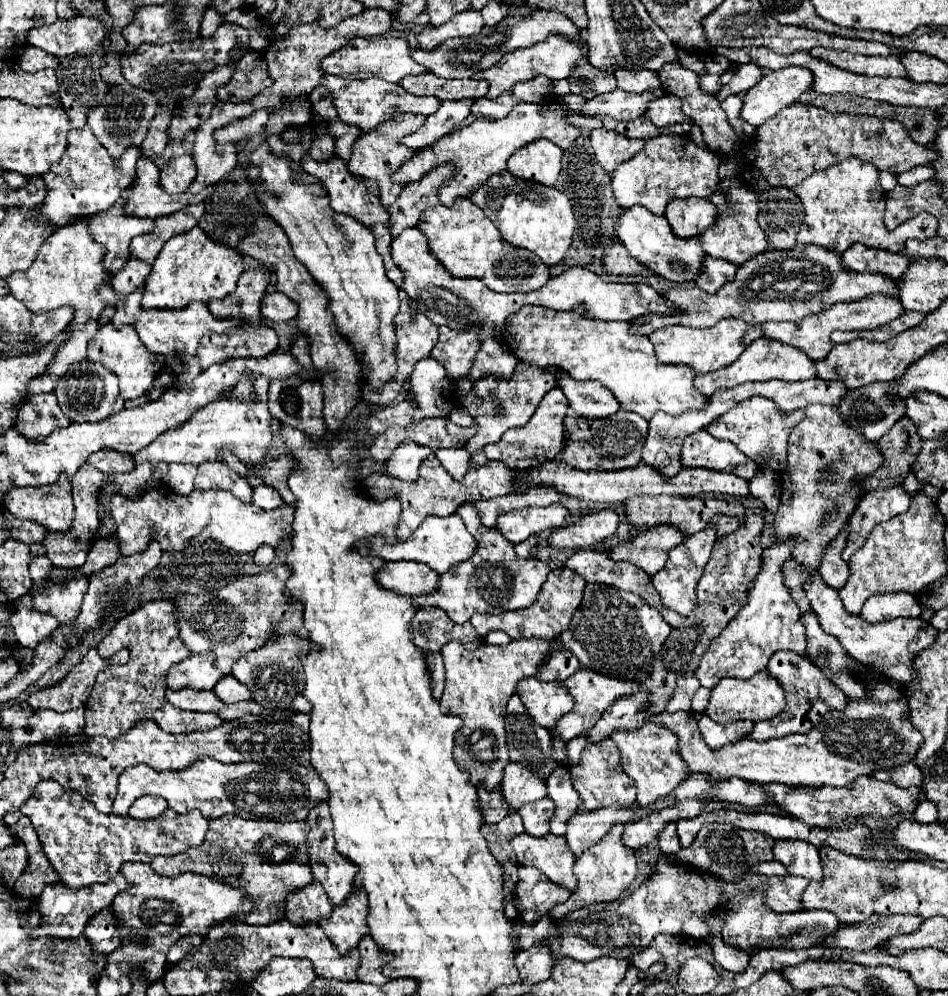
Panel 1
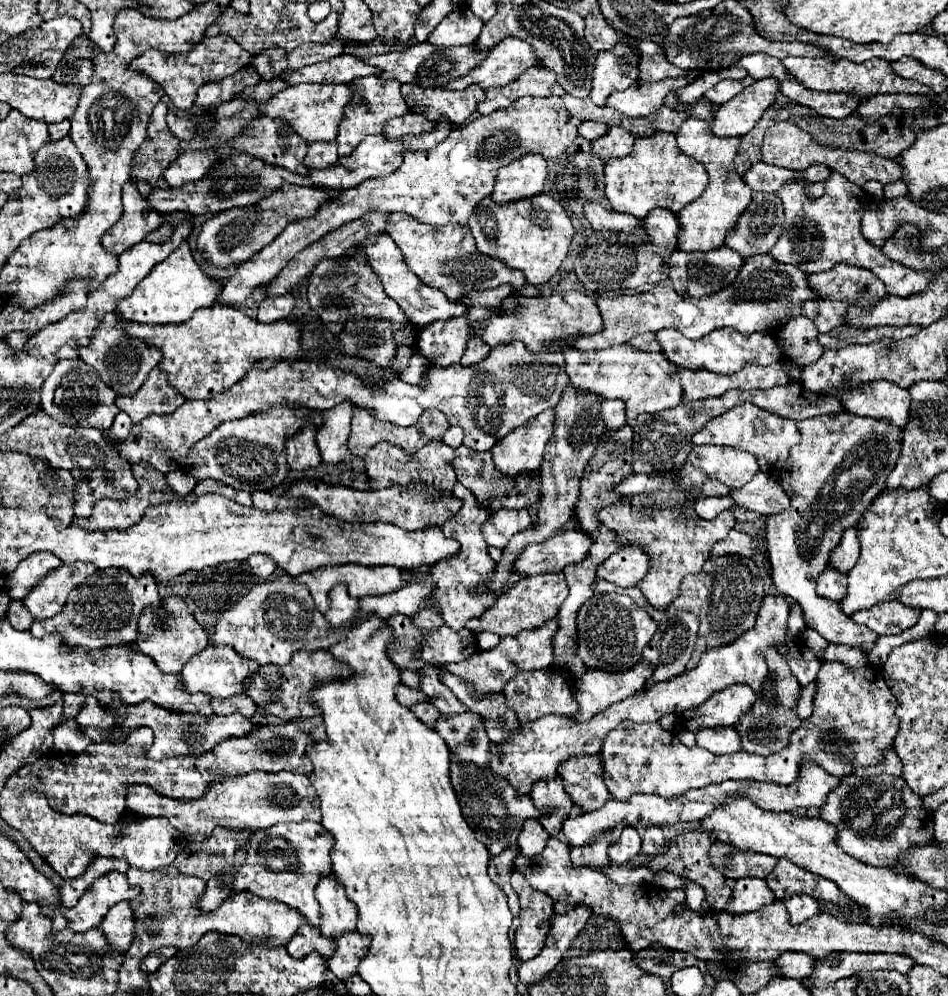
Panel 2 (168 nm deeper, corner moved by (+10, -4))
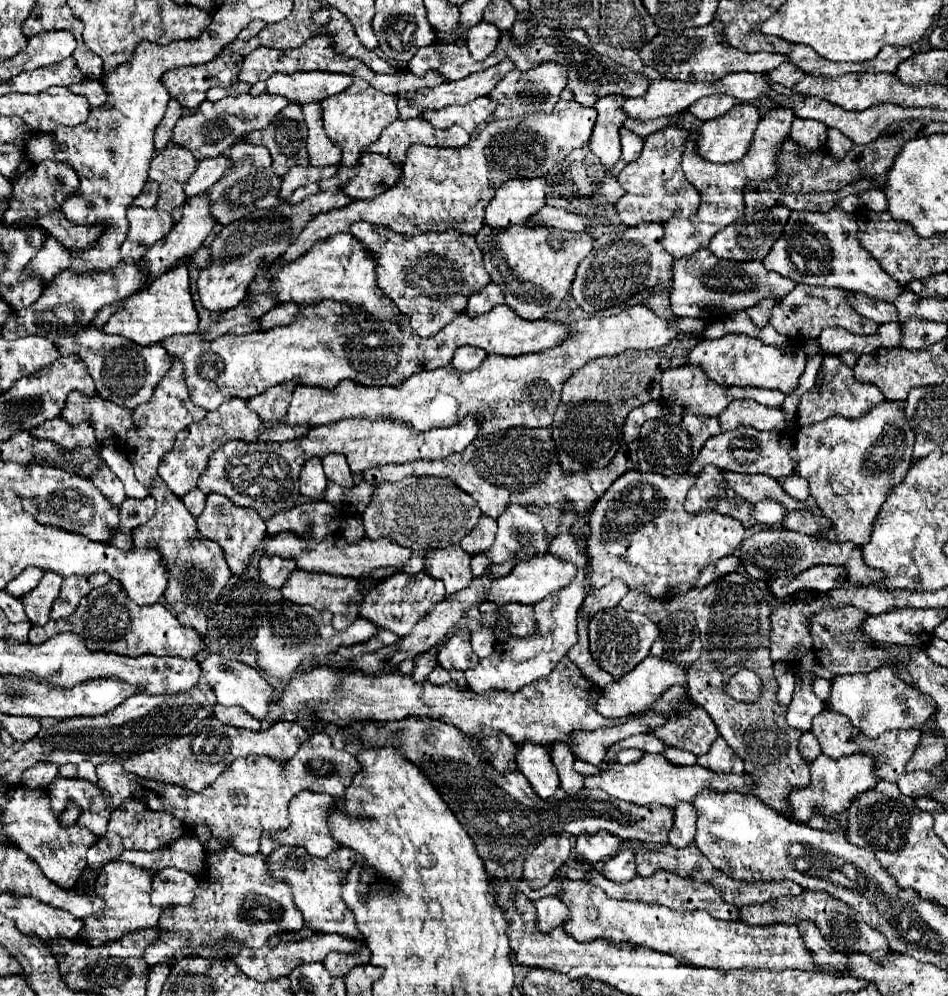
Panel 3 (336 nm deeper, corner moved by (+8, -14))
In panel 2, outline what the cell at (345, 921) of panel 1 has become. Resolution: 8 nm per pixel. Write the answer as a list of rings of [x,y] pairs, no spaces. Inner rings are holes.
[[[347,932],[341,934],[337,940],[337,948],[335,954],[327,960],[329,970],[345,980],[347,976],[357,972],[357,962],[361,960],[361,954],[365,954],[365,950],[369,948],[369,936],[363,936],[359,932]]]

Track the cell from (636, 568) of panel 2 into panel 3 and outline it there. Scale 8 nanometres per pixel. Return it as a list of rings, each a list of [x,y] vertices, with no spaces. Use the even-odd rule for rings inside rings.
[[[613,580],[611,584],[603,586],[601,590],[597,592],[589,592],[587,594],[587,600],[581,604],[579,612],[587,618],[591,618],[593,614],[601,612],[601,610],[607,610],[607,608],[613,608],[619,604],[619,600],[627,594],[629,590],[625,588],[625,584],[621,580]]]

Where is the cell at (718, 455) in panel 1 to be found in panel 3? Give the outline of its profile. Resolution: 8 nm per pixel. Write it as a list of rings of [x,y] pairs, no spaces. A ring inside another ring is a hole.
[[[723,472],[723,476],[727,476],[729,486],[743,500],[747,500],[751,504],[757,504],[761,500],[775,500],[775,502],[783,504],[785,512],[805,510],[805,502],[799,502],[799,500],[791,498],[775,478],[769,478],[769,476],[743,476],[743,474],[735,474],[735,472]]]

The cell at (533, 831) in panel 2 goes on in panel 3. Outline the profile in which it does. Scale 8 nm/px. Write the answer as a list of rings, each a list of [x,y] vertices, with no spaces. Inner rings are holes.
[[[561,834],[547,836],[533,854],[525,860],[523,880],[531,886],[531,890],[539,890],[547,886],[555,872],[569,860],[571,856],[571,840]]]

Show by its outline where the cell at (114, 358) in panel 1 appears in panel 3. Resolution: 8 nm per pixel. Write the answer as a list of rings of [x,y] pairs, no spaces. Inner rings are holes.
[[[85,328],[75,336],[67,336],[63,356],[71,354],[77,354],[85,362],[101,398],[115,400],[115,404],[131,410],[151,400],[155,384],[163,378],[163,372],[167,372],[169,364],[169,354],[161,344],[139,348],[137,344],[131,344],[131,340],[123,340],[123,336],[107,336],[99,328]]]

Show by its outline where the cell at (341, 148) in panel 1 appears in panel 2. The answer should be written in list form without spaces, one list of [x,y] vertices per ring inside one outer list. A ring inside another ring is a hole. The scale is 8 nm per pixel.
[[[311,142],[309,152],[305,156],[305,164],[309,168],[329,168],[339,160],[337,142]]]

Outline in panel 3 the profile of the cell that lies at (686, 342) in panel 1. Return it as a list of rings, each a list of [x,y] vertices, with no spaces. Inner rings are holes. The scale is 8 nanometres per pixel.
[[[727,334],[717,340],[701,340],[689,354],[689,364],[701,366],[707,376],[717,384],[727,386],[757,386],[769,390],[781,390],[783,394],[791,394],[799,386],[799,376],[805,370],[807,354],[803,344],[793,344],[795,352],[779,344],[763,344],[757,338],[745,334]]]

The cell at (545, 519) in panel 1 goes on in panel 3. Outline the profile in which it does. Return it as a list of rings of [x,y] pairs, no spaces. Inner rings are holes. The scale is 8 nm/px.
[[[511,504],[497,518],[497,524],[499,530],[495,534],[495,542],[489,550],[485,550],[485,556],[493,564],[507,562],[519,556],[519,552],[525,548],[529,552],[529,558],[549,552],[549,538],[543,520],[537,514],[529,512],[525,506]]]

